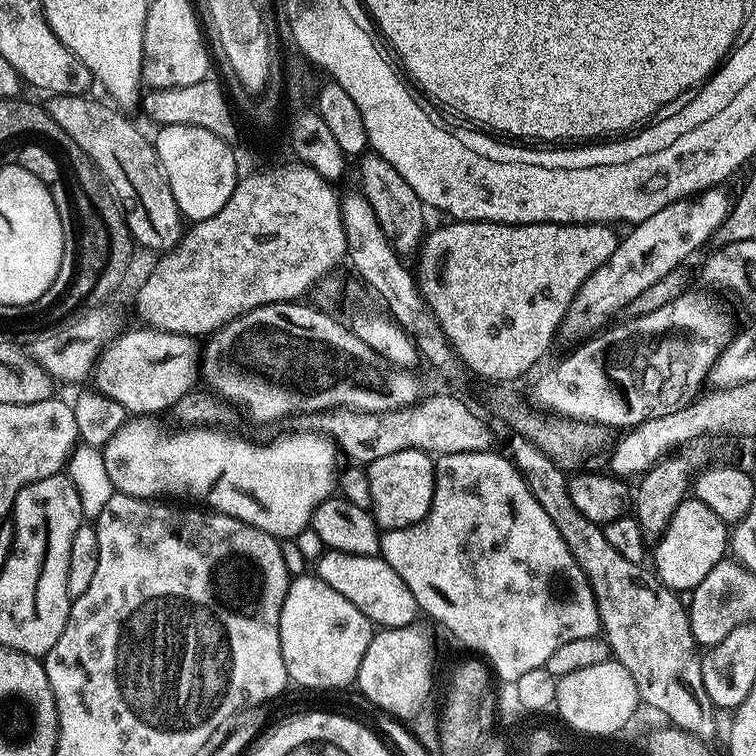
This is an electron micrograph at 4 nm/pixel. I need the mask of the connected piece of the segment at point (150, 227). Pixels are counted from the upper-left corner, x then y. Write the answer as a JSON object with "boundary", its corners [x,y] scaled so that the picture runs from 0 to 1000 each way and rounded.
{"boundary":[[[115,126],[108,127],[73,127],[67,128],[61,138],[62,148],[103,193],[124,214],[124,220],[140,234],[143,247],[153,255],[159,274],[163,275],[165,286],[169,287],[169,298],[175,306],[175,316],[185,328],[198,328],[208,336],[216,336],[233,327],[241,311],[241,287],[238,274],[230,267],[230,257],[225,251],[222,238],[217,235],[217,226],[212,224],[212,210],[206,208],[206,197],[202,187],[196,185],[168,159],[163,147],[155,146],[147,136],[131,138],[127,132],[116,132]]]}

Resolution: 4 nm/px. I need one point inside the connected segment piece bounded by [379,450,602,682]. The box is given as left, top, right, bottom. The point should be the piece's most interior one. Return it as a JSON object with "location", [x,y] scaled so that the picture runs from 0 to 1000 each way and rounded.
{"location":[642,742]}

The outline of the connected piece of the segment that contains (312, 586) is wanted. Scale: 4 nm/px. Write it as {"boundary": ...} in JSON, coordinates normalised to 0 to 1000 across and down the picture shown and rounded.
{"boundary":[[[403,759],[382,771],[370,813],[370,848],[381,898],[388,906],[398,905],[402,910],[455,910],[464,899],[467,903],[475,896],[479,870],[484,870],[484,860],[493,840],[495,827],[484,817],[484,812],[479,812],[479,807],[474,807],[463,791],[452,791],[447,780],[442,780],[422,762]]]}

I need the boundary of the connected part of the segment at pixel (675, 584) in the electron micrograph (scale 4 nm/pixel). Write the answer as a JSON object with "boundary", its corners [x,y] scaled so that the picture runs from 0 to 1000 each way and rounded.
{"boundary":[[[906,659],[897,669],[897,675],[892,675],[892,685],[886,685],[886,696],[881,696],[878,710],[865,722],[868,761],[890,783],[914,784],[915,779],[923,775],[923,770],[929,770],[929,765],[934,765],[934,759],[939,759],[939,754],[944,754],[944,749],[950,749],[950,743],[959,739],[962,730],[958,729],[963,725],[963,709],[966,714],[964,694],[958,693],[955,685],[950,685],[950,680],[944,680],[944,675],[939,675],[939,669],[934,669],[919,659]]]}

